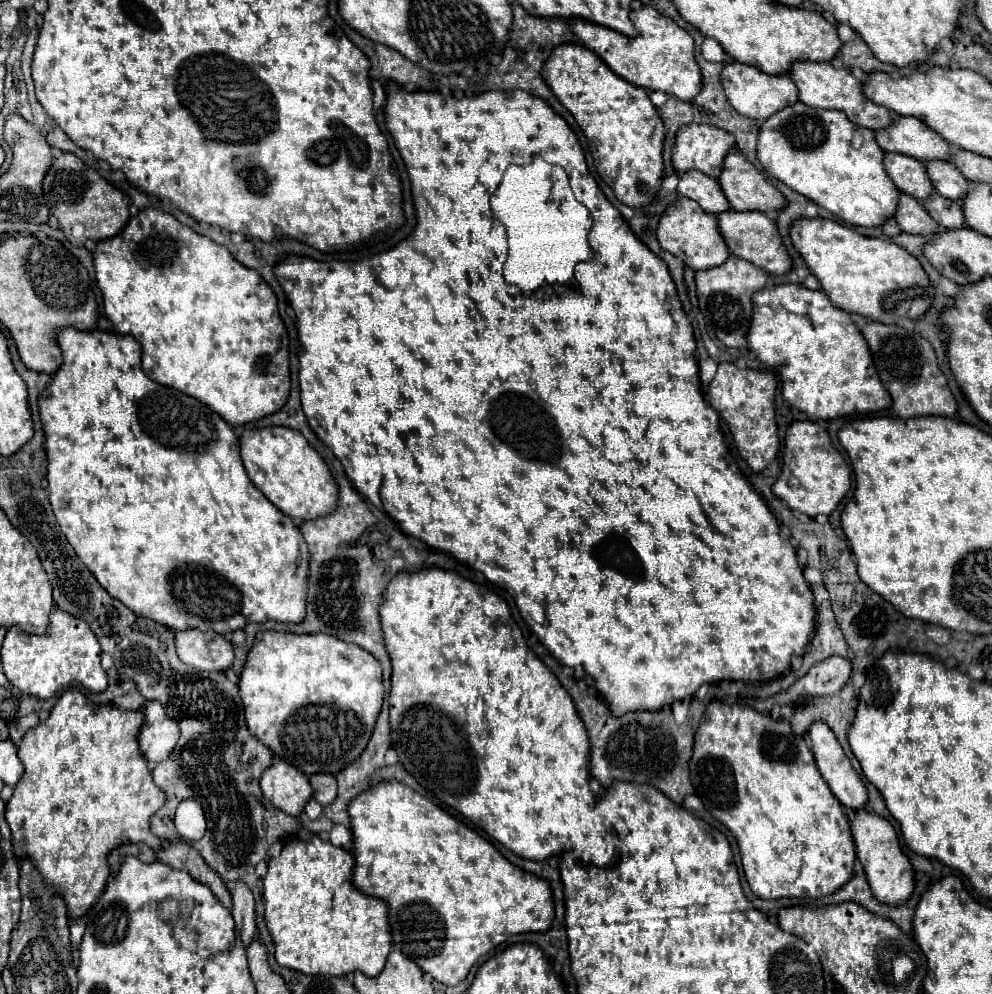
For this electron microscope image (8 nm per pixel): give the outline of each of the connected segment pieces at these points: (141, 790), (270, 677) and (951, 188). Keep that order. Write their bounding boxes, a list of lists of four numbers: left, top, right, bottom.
[[6,691,164,921],[238,631,384,773],[924,161,968,199]]

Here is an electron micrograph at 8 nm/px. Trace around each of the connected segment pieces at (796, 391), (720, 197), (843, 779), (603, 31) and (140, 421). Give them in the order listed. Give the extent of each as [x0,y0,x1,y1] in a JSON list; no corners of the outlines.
[[746,285,890,419],[678,171,730,215],[806,721,868,809],[568,5,700,101],[38,327,308,633]]

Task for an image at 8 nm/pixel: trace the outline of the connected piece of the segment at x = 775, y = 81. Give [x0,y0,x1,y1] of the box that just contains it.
[720,61,798,121]

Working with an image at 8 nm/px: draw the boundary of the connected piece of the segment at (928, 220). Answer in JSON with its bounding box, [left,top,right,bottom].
[894,193,940,235]

